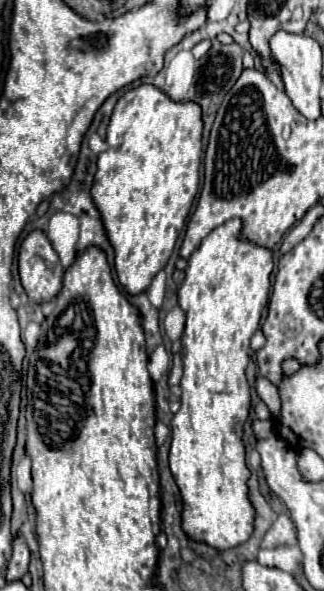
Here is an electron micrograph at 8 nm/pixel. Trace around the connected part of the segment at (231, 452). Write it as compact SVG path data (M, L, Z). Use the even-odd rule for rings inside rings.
M233 218L215 228L199 248L189 256L185 280L179 288L179 306L187 316L183 332L183 378L181 378L181 408L171 420L171 454L169 464L173 478L183 498L183 530L189 538L207 542L217 550L227 550L243 544L253 532L255 510L247 498L249 470L245 466L243 422L249 414L249 384L245 368L249 362L249 340L259 328L261 312L269 300L273 254L265 246L255 246L241 238L243 220Z

